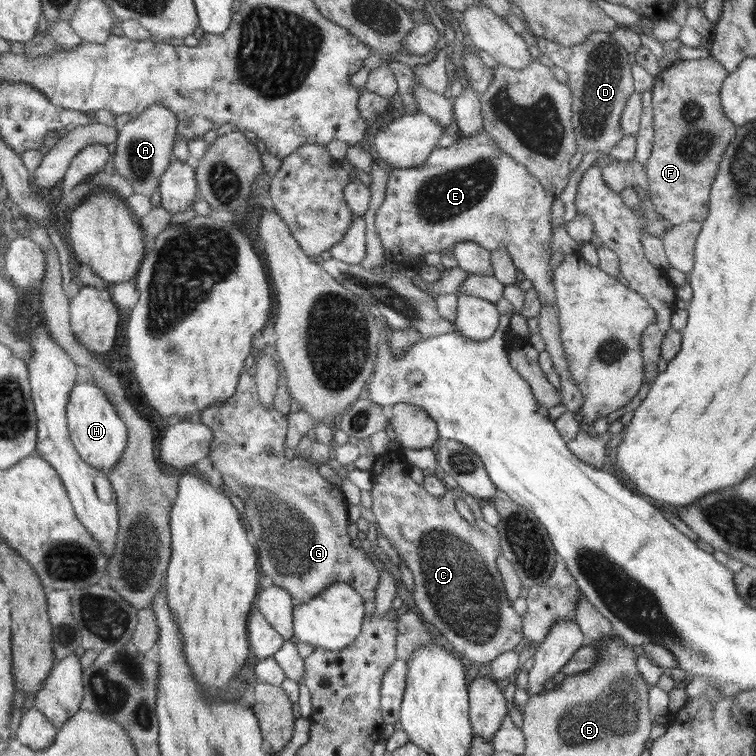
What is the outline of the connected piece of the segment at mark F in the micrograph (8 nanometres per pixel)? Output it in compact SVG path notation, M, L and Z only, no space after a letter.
M712 56L680 60L656 75L651 89L653 147L645 168L656 216L663 216L671 226L689 220L703 222L708 216L711 186L722 154L737 132L724 114L719 95L728 75Z

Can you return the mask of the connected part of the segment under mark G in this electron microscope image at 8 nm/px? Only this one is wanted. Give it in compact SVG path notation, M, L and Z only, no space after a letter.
M252 371L240 373L236 393L230 399L205 408L197 417L214 433L209 452L213 471L207 481L220 492L227 490L228 498L236 496L236 500L244 503L244 508L240 508L244 512L242 523L248 524L248 540L256 547L261 575L269 576L274 585L286 589L299 603L310 600L333 582L345 582L356 589L364 602L375 602L381 571L362 548L351 545L347 533L348 501L338 485L328 483L318 473L318 464L304 455L292 460L284 455L287 417L262 405Z

